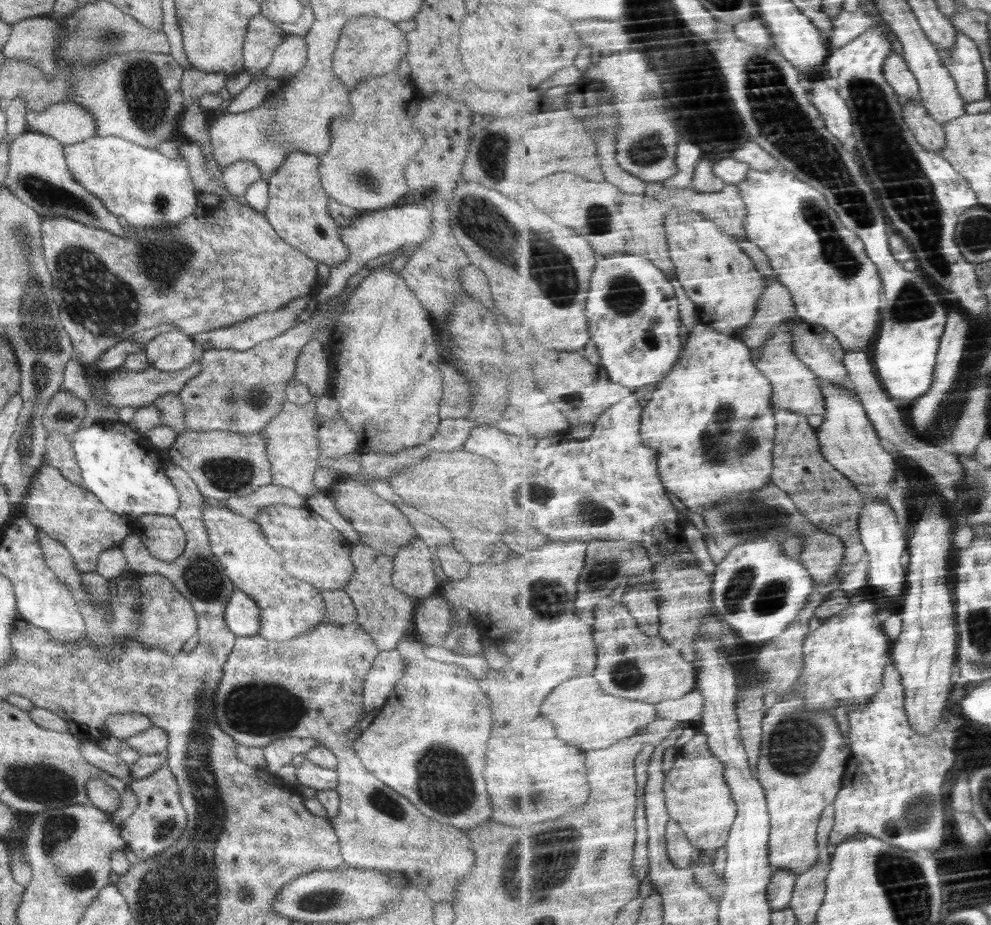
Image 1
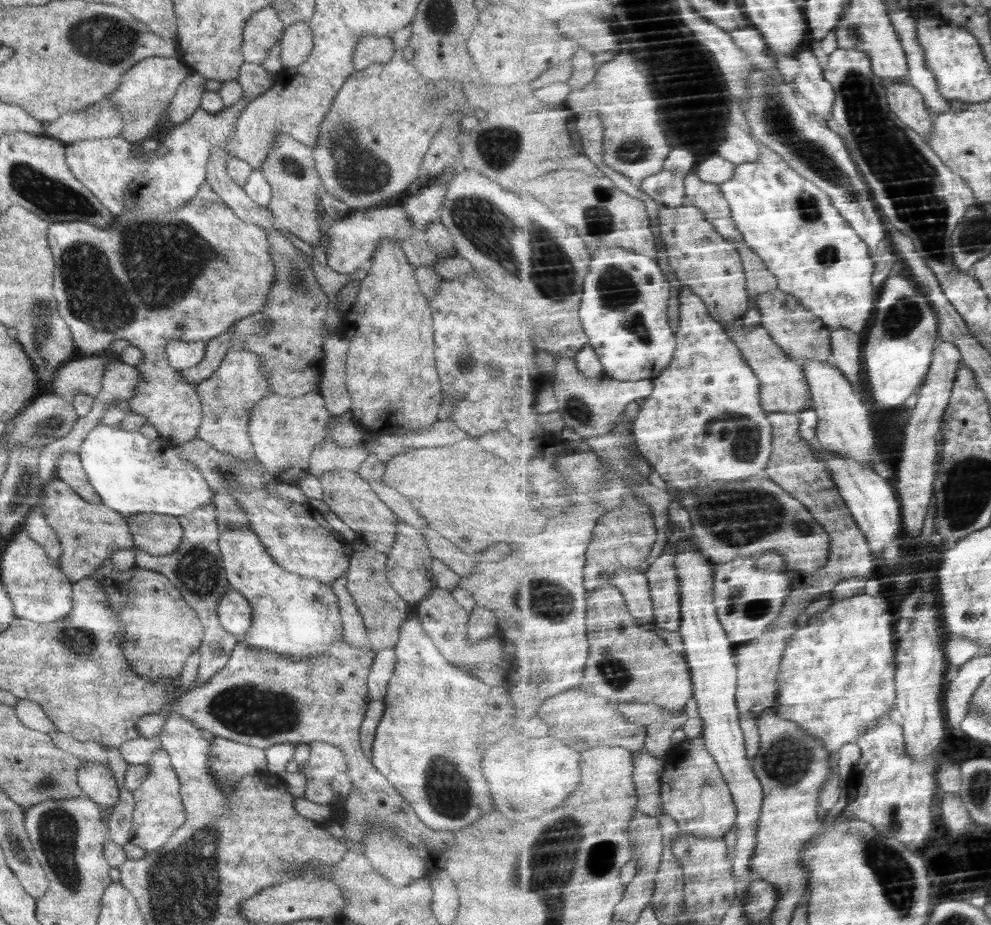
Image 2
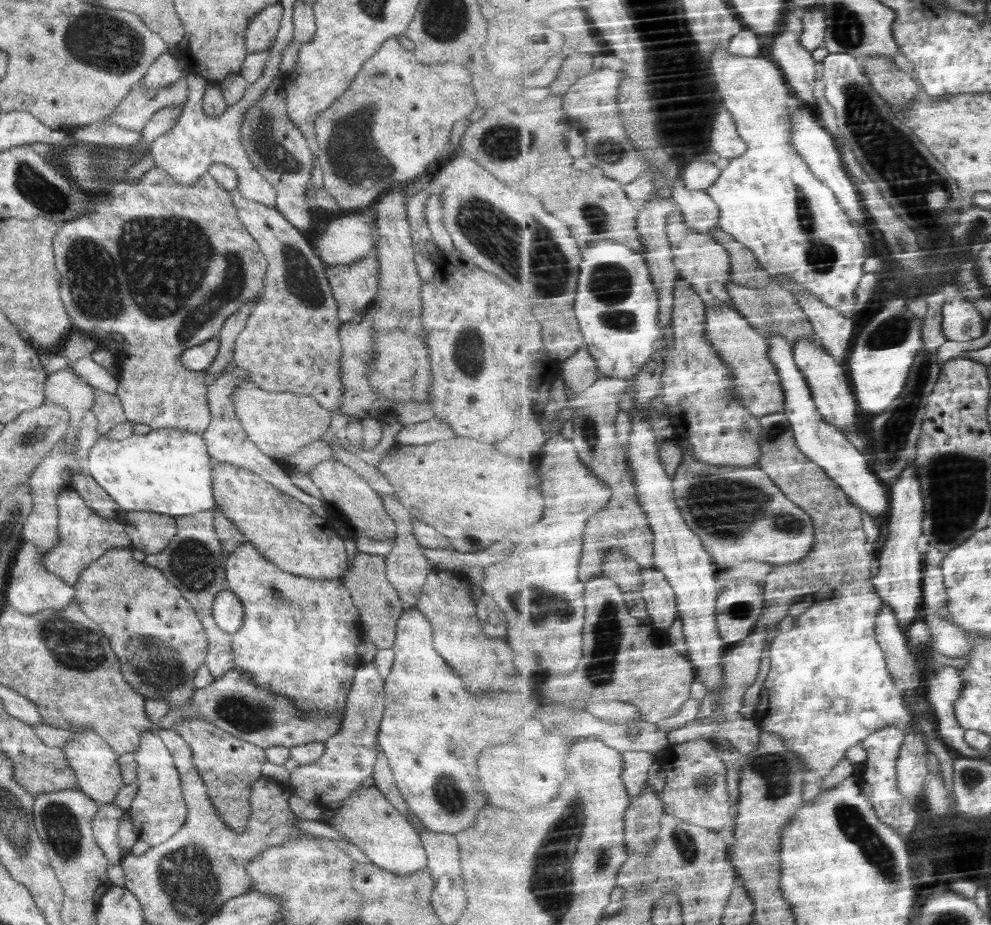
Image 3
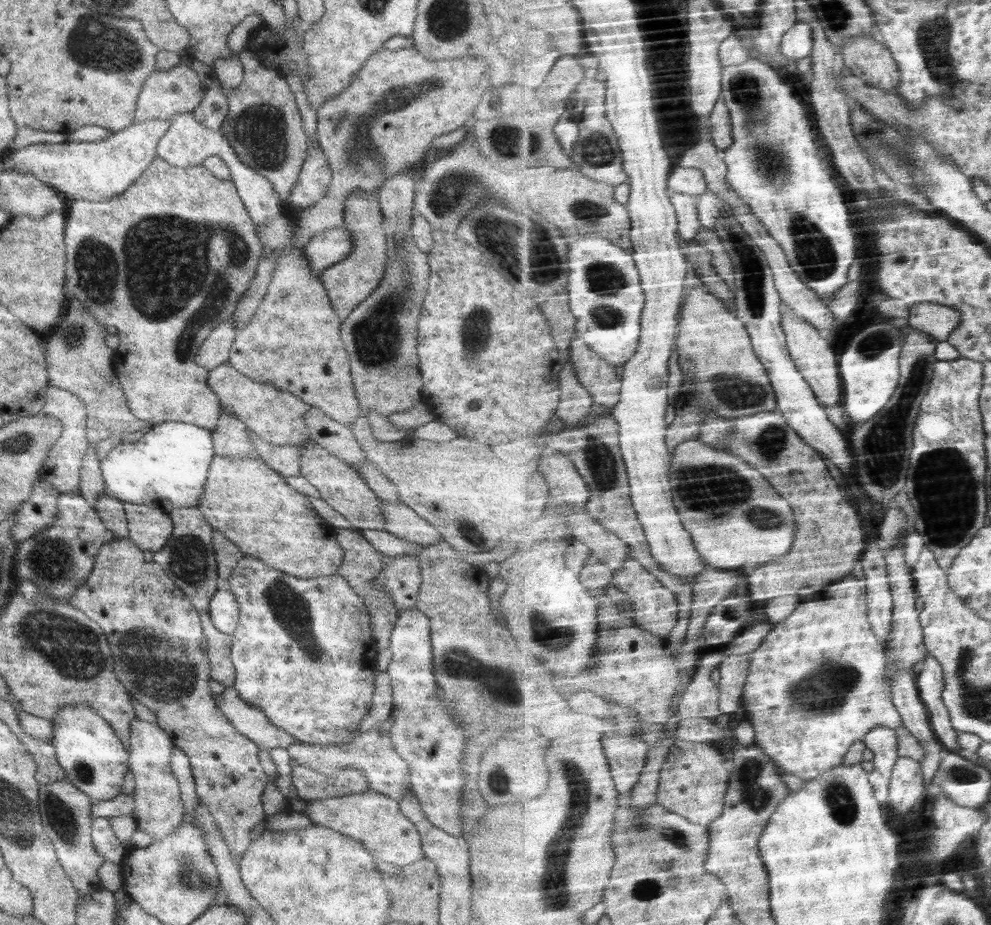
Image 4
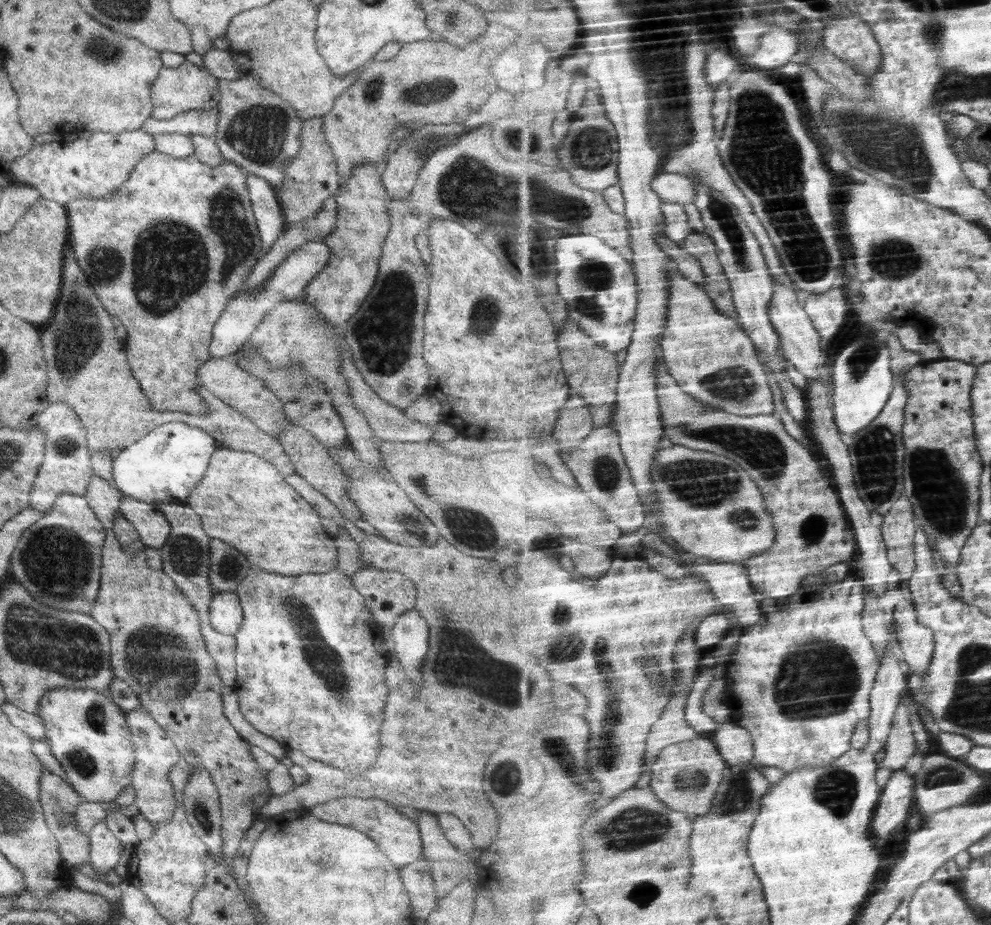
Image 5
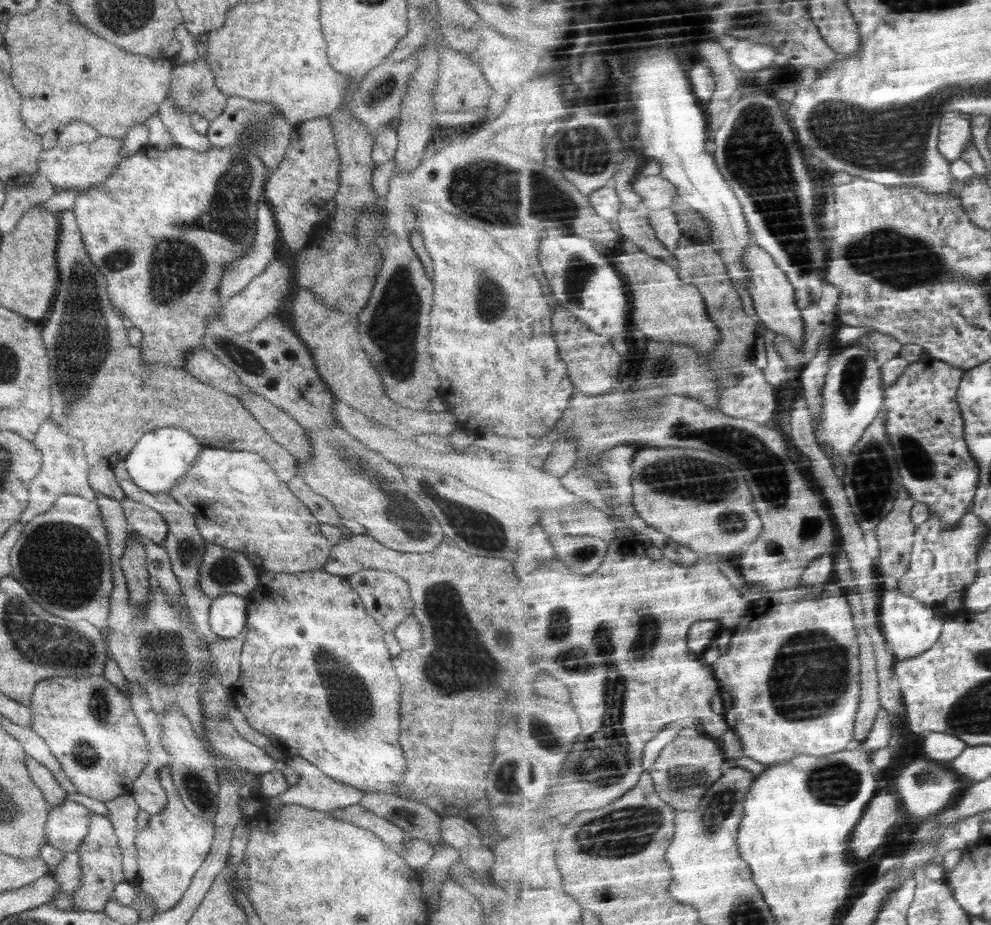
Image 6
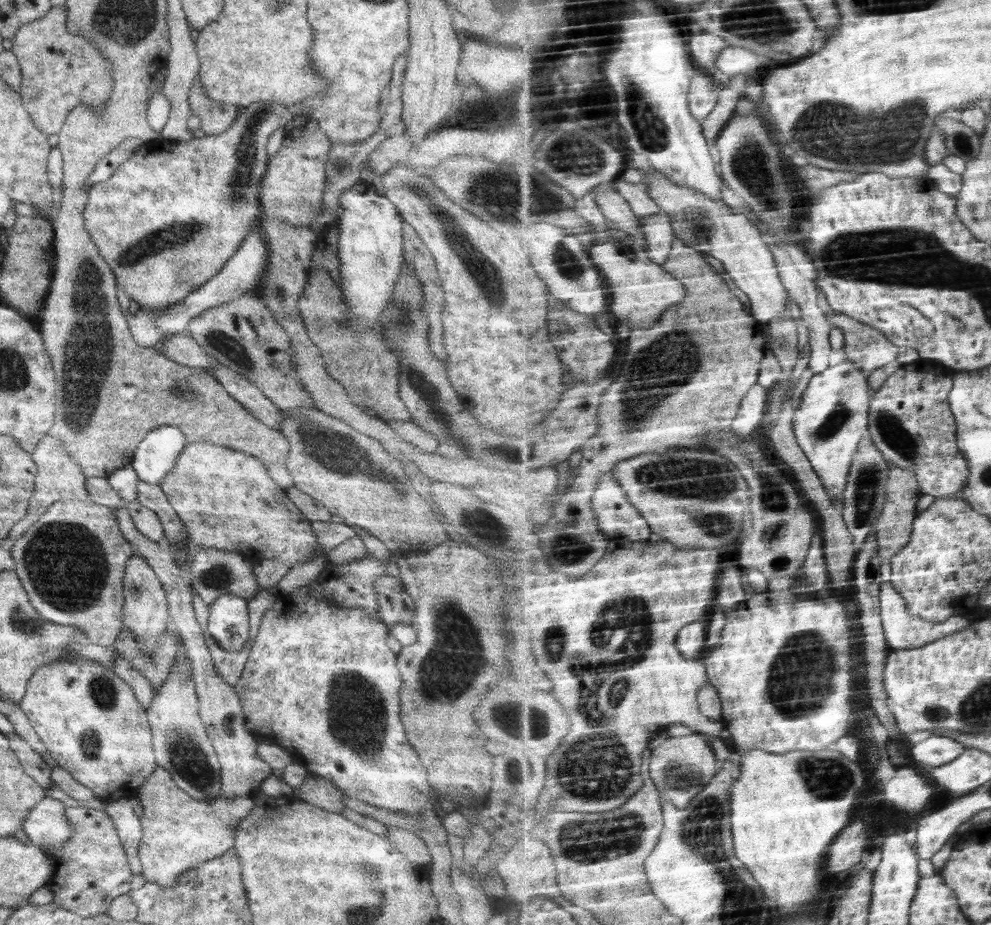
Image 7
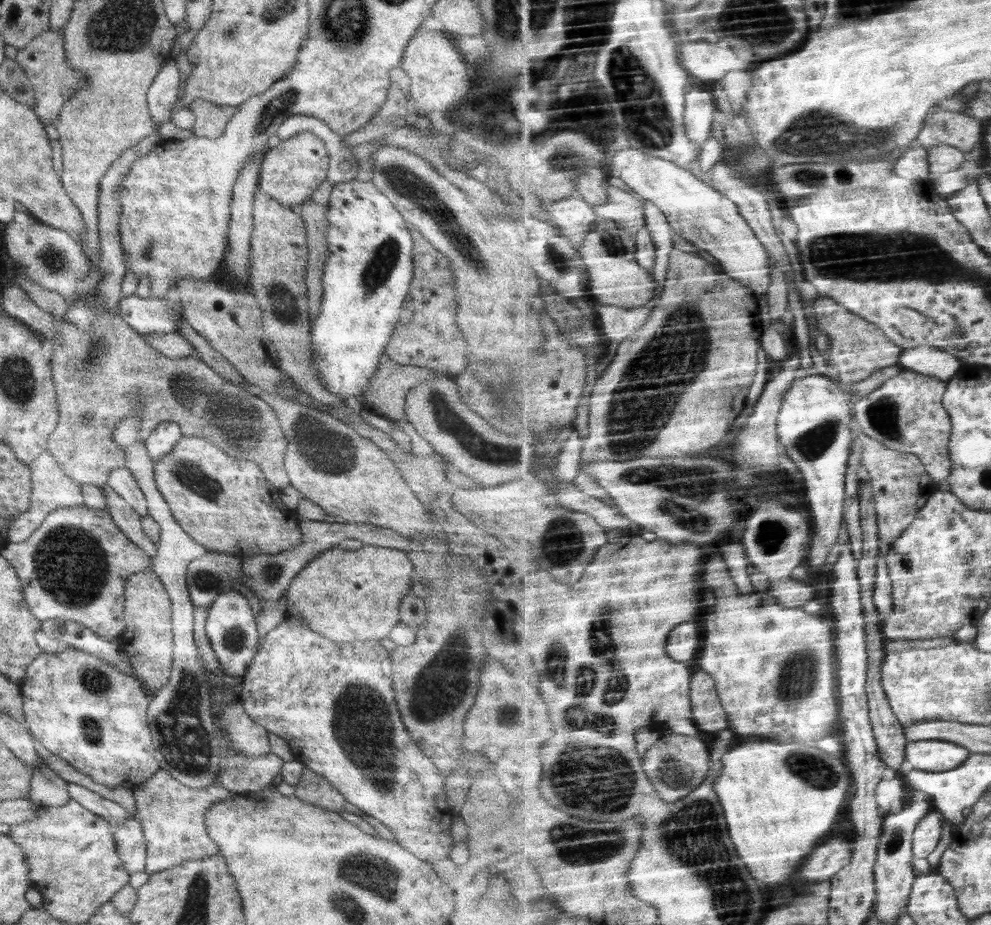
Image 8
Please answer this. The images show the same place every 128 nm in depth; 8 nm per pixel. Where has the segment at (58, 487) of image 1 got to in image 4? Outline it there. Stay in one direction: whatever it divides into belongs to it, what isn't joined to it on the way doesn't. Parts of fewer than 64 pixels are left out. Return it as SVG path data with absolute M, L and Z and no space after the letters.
M78 492L62 493L57 500L58 514L50 526L25 541L17 543L14 567L19 580L29 580L37 588L43 588L52 599L67 602L74 596L75 590L82 586L92 572L99 548L105 543L115 540L112 531L106 528L95 508Z

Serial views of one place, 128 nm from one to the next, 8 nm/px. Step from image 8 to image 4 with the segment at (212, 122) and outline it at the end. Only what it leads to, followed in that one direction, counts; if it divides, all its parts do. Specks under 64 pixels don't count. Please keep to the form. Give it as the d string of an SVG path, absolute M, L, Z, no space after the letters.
M181 62L167 71L154 70L144 81L144 86L139 92L134 123L143 123L150 120L164 120L173 115L193 111L205 97L205 87L197 77L191 66Z

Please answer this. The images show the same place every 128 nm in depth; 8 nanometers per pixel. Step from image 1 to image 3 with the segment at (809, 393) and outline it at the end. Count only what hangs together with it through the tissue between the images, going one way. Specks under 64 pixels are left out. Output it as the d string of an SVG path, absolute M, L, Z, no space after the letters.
M730 305L709 306L707 317L707 340L717 348L719 355L733 370L735 396L758 418L783 412L786 408L786 391L778 367L770 358L771 344L767 335Z

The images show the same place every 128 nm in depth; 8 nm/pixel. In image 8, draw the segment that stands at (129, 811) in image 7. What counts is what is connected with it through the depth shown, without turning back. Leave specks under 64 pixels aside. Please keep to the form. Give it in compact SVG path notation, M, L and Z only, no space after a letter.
M129 816L125 822L116 824L115 845L128 874L145 870L147 844L140 819Z

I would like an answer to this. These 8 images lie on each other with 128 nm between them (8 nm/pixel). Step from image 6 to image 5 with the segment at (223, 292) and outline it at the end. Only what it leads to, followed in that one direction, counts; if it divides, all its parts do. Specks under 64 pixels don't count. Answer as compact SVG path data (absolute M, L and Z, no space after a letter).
M247 174L246 177L246 192L248 192L248 198L250 198L250 204L257 220L262 250L263 253L266 253L286 229L285 220L274 186L265 178L254 174Z

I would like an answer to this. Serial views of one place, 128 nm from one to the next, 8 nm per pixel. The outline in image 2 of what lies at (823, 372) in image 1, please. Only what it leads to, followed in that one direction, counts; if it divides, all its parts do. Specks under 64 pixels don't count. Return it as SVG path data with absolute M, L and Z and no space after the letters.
M778 288L758 295L757 308L762 313L763 326L792 358L803 363L818 359L836 365L832 350L831 328L823 318L812 312L799 296Z

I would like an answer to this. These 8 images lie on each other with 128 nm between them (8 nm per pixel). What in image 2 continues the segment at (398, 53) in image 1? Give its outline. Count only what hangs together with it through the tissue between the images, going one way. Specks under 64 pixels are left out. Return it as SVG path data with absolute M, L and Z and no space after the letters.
M367 33L357 42L353 52L355 71L364 70L374 63L388 62L394 56L394 43L390 36L376 36Z

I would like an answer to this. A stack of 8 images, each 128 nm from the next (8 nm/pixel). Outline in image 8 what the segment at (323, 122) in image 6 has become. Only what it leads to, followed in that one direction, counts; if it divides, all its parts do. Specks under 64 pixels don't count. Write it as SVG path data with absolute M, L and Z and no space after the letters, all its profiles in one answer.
M300 132L281 141L276 148L272 148L262 156L258 187L276 202L295 210L298 205L310 200L318 185L327 178L328 156L324 143L316 135Z

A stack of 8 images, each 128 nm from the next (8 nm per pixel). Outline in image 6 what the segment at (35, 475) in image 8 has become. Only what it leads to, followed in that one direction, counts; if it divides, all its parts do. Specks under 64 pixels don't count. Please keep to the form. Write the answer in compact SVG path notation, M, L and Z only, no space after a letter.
M48 417L35 434L33 445L39 449L42 464L39 474L30 481L28 487L30 500L20 517L23 524L28 524L35 516L46 512L63 494L74 494L95 500L96 492L92 490L88 480L90 463L86 462L88 458L85 455L85 446L79 438L66 434L58 426L53 418Z

